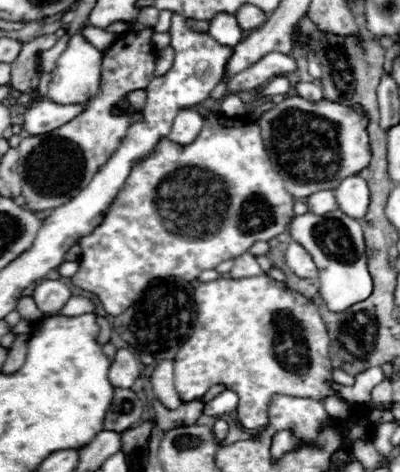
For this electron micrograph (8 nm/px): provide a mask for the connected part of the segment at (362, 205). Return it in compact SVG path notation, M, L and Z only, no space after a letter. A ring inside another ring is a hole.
M349 176L335 188L339 208L351 218L363 218L369 206L369 188L361 176Z

